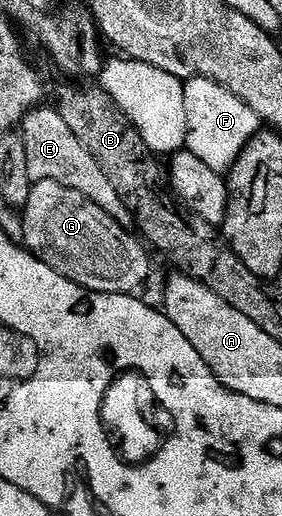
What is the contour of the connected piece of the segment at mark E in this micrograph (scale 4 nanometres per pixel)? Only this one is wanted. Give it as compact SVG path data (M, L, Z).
M38 107L30 109L21 120L19 132L23 139L23 148L27 154L27 175L34 183L38 181L50 181L59 183L71 191L79 191L79 195L87 195L91 203L103 207L107 215L111 215L123 226L133 225L133 216L123 207L123 199L119 199L119 194L115 192L115 187L107 180L107 175L103 175L99 163L91 159L91 154L85 150L83 143L75 139L71 127L63 123L63 117L59 115L56 108Z

